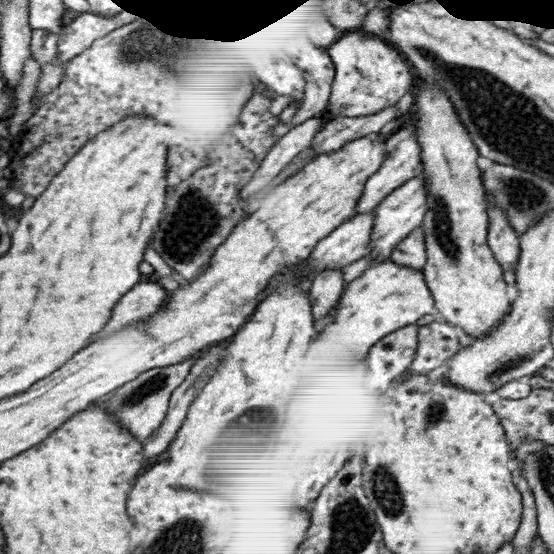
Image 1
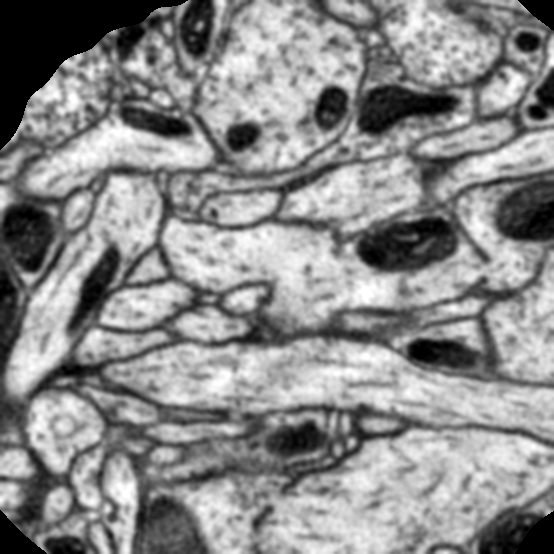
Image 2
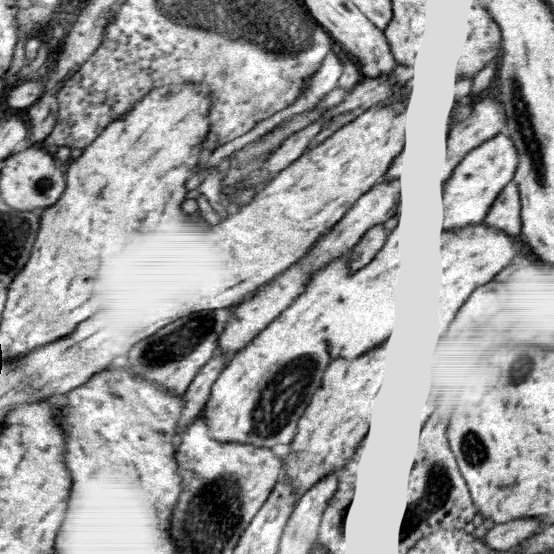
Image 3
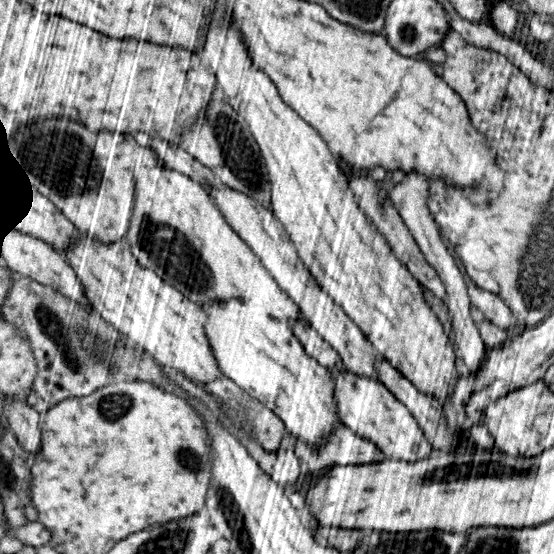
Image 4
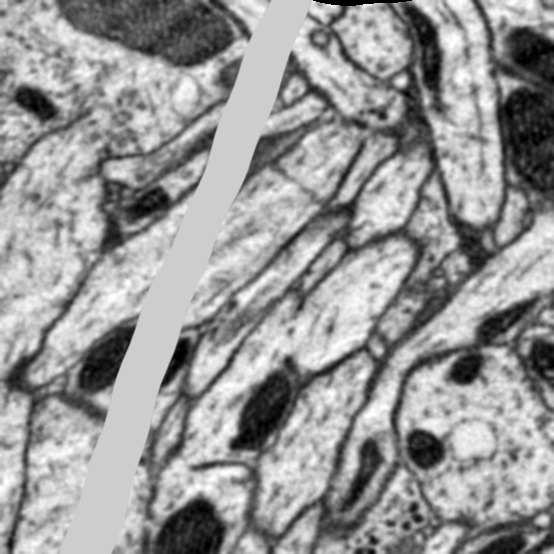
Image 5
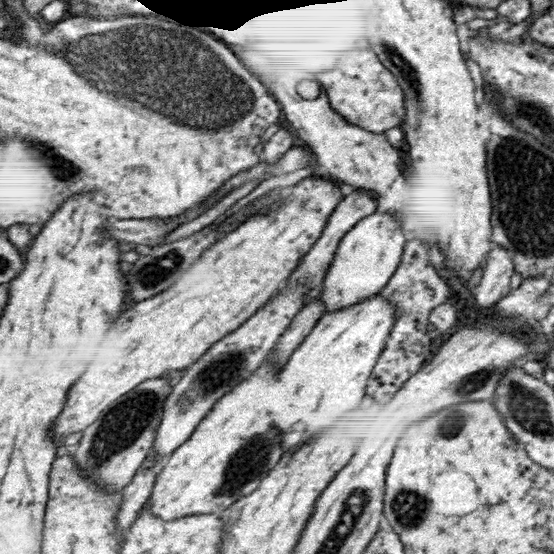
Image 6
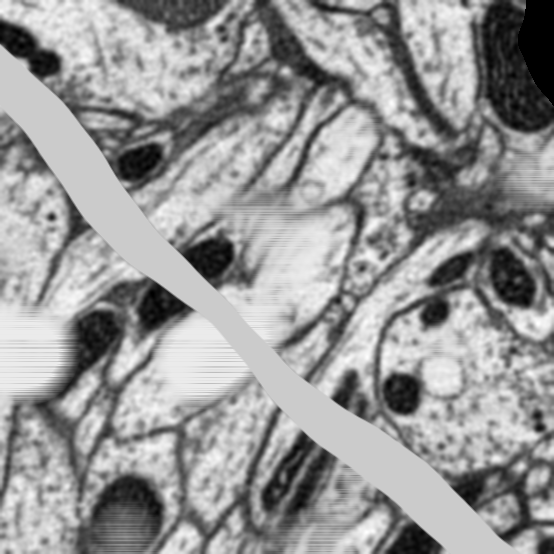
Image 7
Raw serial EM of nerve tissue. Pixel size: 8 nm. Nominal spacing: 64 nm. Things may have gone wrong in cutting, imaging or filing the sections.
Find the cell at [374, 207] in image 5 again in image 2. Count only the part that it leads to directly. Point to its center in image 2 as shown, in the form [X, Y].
[133, 307]

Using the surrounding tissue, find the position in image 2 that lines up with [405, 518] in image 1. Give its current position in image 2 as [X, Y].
[332, 82]

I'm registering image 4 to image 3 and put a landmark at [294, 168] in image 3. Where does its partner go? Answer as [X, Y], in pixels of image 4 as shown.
[408, 279]

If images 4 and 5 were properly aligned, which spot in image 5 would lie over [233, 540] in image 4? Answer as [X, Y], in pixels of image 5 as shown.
[540, 308]

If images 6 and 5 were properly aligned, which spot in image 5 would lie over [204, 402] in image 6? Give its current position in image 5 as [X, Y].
[222, 354]

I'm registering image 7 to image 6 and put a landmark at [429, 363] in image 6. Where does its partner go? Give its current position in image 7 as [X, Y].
[408, 252]

